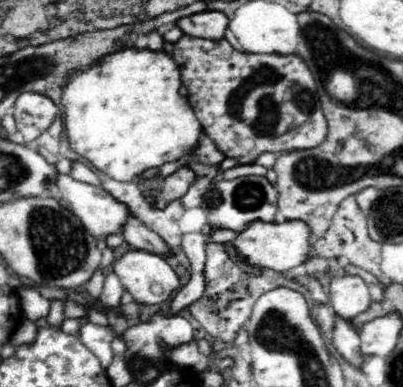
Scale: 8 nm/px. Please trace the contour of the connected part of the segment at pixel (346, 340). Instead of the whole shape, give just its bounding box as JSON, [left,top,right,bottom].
[332,315,362,367]

